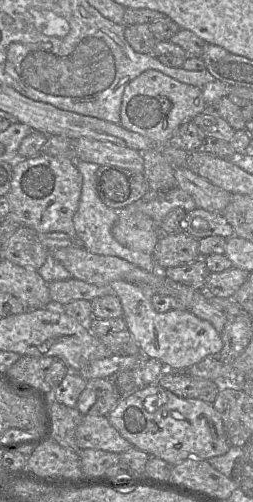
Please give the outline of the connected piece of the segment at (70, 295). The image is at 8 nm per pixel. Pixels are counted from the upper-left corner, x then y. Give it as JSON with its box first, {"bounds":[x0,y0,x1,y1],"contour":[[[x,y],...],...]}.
{"bounds":[48,278,113,307],"contour":[[[70,278],[48,283],[52,303],[57,307],[75,300],[92,302],[97,297],[113,294],[110,285],[96,286],[82,280]]]}

